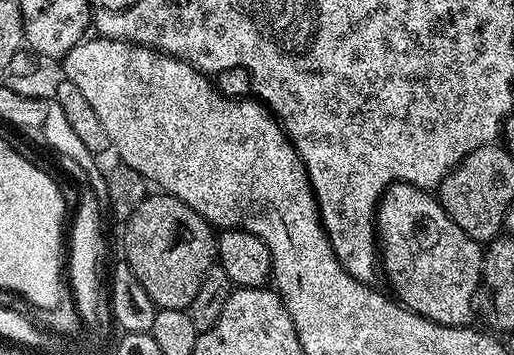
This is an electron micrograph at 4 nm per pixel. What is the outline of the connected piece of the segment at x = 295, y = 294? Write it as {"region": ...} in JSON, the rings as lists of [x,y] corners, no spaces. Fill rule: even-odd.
{"region":[[[94,36],[92,39],[80,41],[78,45],[71,47],[71,51],[67,51],[67,55],[60,58],[59,65],[65,72],[62,73],[64,80],[75,83],[75,87],[79,87],[79,92],[87,98],[87,103],[91,103],[95,116],[103,122],[103,127],[107,130],[112,152],[121,158],[124,165],[135,167],[135,171],[139,171],[139,175],[143,175],[146,182],[153,184],[154,181],[160,192],[178,197],[180,201],[187,203],[187,207],[194,209],[204,221],[208,221],[218,230],[242,229],[263,239],[273,260],[271,281],[275,286],[275,291],[281,296],[281,302],[285,304],[291,315],[291,323],[295,323],[299,327],[325,327],[325,325],[337,325],[339,319],[343,321],[343,317],[345,317],[345,321],[349,321],[349,313],[355,313],[355,315],[357,313],[367,313],[367,315],[389,313],[394,298],[389,295],[384,296],[372,289],[374,287],[372,284],[352,277],[339,263],[337,256],[333,254],[329,236],[325,234],[325,229],[321,225],[321,212],[317,210],[317,200],[313,194],[305,165],[301,162],[301,156],[289,142],[289,137],[282,129],[280,121],[269,112],[266,105],[256,99],[229,100],[217,90],[214,82],[206,74],[200,73],[195,67],[191,67],[185,61],[180,61],[177,57],[161,53],[157,49],[151,49],[147,45],[134,45],[132,41],[116,41],[110,37]]]}

